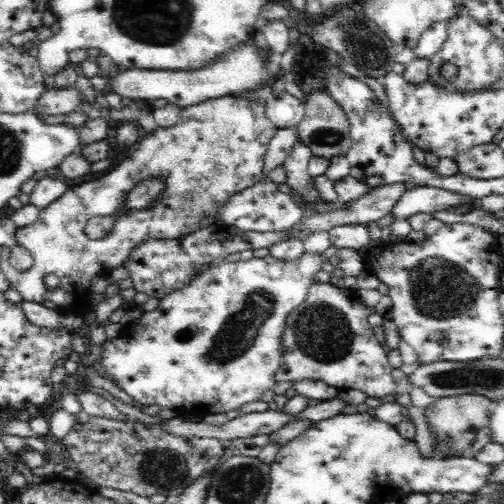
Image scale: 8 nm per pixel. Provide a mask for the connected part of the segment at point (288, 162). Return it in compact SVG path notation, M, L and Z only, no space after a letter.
M298 140L294 143L290 154L284 161L284 169L288 173L288 182L295 192L310 201L312 205L320 198L313 189L311 176L307 173L307 164L312 158L312 150L304 142Z

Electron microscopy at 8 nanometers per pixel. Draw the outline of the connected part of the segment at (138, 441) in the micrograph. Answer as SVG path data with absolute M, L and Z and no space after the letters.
M98 416L86 424L76 423L59 442L98 487L133 492L142 498L153 494L178 498L196 478L212 472L226 457L217 438L178 438L140 422L122 423Z

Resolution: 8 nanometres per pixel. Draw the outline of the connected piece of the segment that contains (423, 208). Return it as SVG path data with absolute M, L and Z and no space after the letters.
M413 186L406 189L386 214L392 220L409 219L418 213L430 213L436 210L456 211L466 206L466 197L441 188L431 186Z

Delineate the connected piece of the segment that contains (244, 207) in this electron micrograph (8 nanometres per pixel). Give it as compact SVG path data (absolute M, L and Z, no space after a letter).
M268 175L262 177L256 184L234 194L226 202L226 206L216 214L218 220L235 226L242 232L283 232L302 220L304 216L306 216L304 209L296 203L294 198L280 191L278 183L272 181Z

